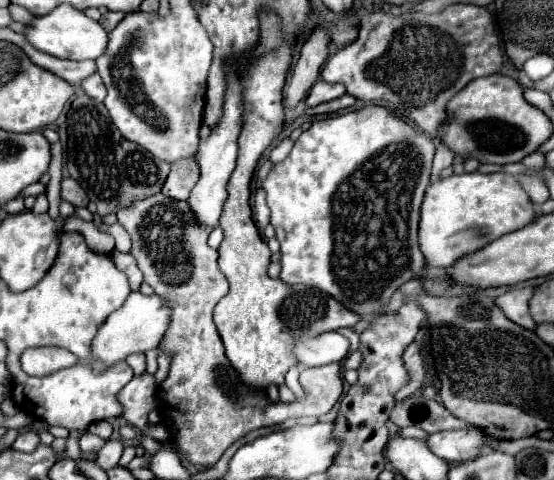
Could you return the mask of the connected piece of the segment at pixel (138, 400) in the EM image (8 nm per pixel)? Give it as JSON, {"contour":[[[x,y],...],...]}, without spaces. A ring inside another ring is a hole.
{"contour":[[[150,373],[136,375],[122,391],[120,391],[120,403],[124,405],[124,419],[134,425],[140,433],[146,433],[148,437],[156,441],[170,441],[170,431],[164,423],[150,425],[148,413],[154,409],[154,393],[156,383]]]}

